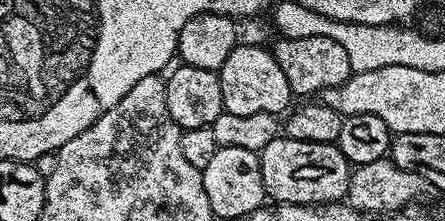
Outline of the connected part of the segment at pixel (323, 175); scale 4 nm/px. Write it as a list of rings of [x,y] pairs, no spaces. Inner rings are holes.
[[[279,135],[260,151],[265,192],[282,205],[331,205],[349,192],[351,166],[336,144],[307,143]]]

